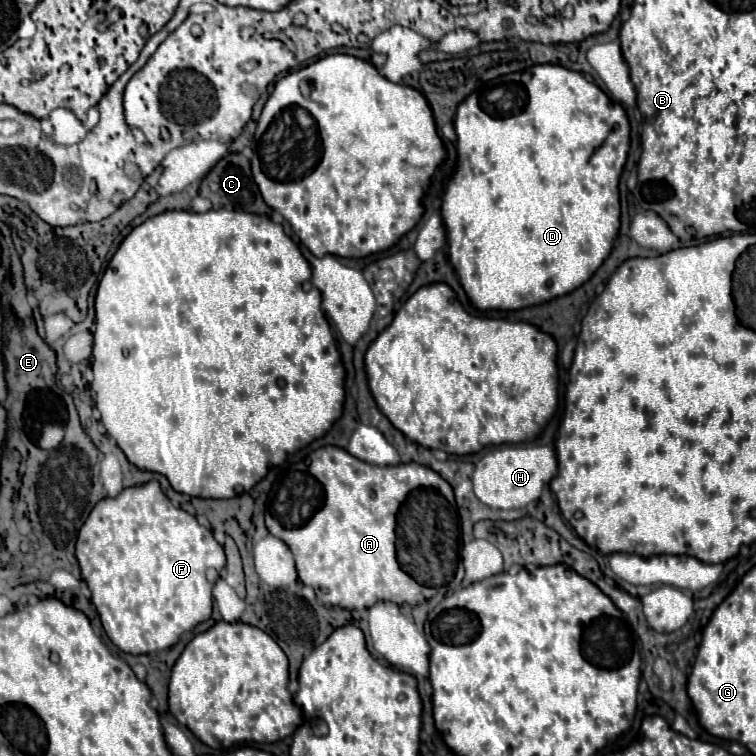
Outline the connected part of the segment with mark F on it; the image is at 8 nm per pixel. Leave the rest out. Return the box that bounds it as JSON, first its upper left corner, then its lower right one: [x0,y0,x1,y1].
[76,482,226,654]

